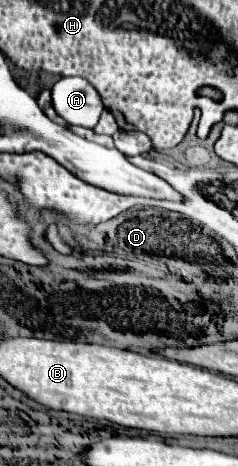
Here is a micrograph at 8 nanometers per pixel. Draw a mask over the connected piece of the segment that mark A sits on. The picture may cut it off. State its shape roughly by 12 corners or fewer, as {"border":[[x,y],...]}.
{"border":[[83,77],[53,89],[55,111],[71,125],[93,129],[103,111]]}

